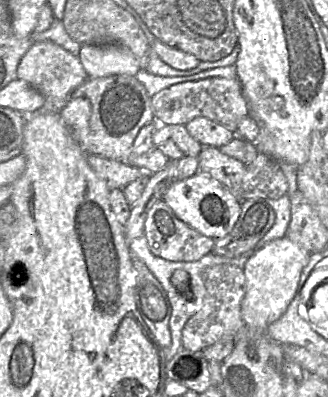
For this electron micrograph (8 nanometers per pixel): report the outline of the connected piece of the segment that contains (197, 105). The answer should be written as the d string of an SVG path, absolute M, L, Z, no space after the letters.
M214 77L197 81L182 82L162 89L151 97L154 120L158 124L186 125L196 117L205 117L217 122L231 132L236 132L241 120L249 116L249 106L237 77Z

